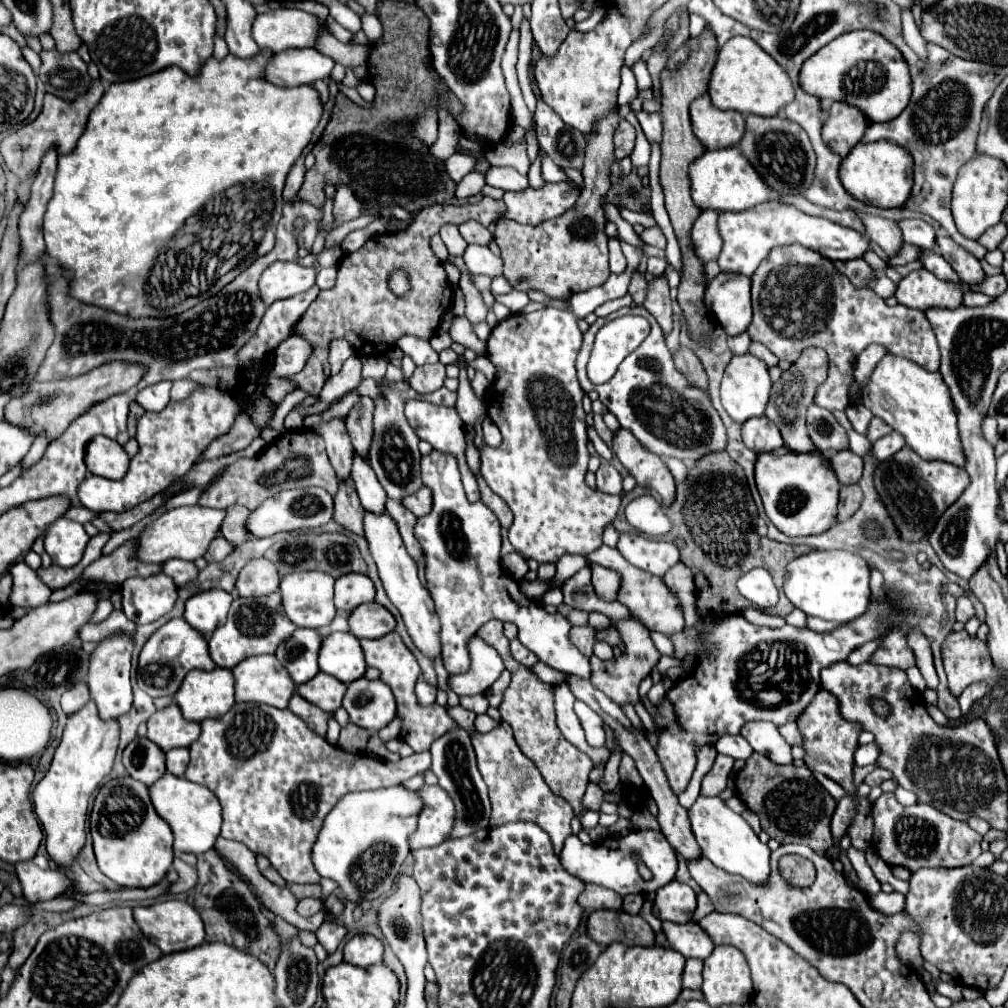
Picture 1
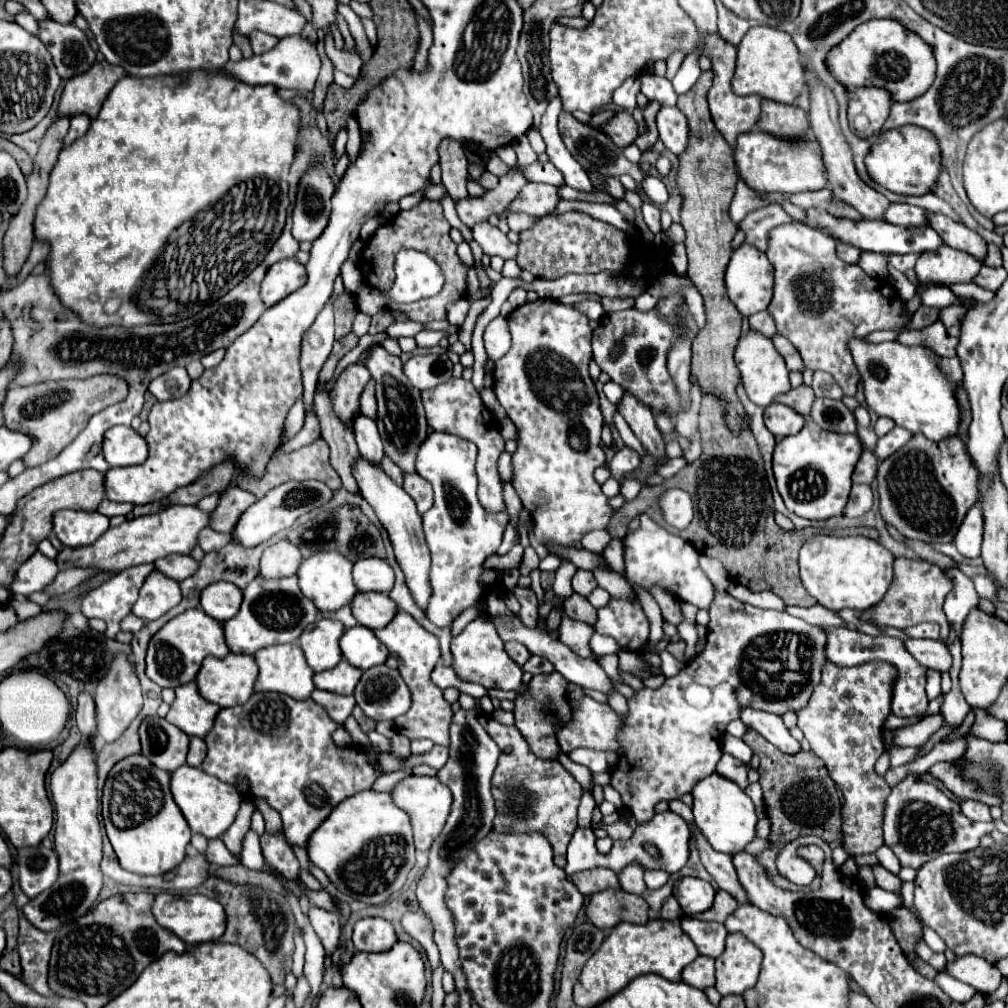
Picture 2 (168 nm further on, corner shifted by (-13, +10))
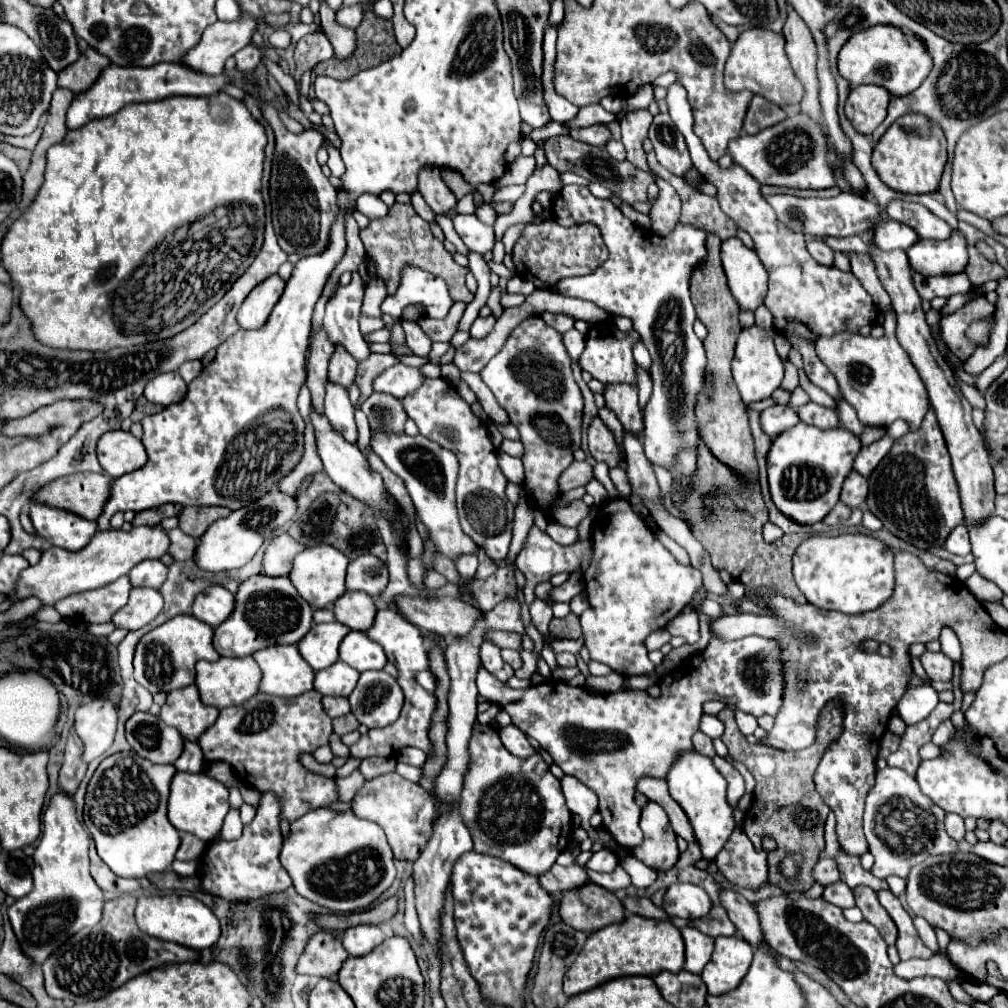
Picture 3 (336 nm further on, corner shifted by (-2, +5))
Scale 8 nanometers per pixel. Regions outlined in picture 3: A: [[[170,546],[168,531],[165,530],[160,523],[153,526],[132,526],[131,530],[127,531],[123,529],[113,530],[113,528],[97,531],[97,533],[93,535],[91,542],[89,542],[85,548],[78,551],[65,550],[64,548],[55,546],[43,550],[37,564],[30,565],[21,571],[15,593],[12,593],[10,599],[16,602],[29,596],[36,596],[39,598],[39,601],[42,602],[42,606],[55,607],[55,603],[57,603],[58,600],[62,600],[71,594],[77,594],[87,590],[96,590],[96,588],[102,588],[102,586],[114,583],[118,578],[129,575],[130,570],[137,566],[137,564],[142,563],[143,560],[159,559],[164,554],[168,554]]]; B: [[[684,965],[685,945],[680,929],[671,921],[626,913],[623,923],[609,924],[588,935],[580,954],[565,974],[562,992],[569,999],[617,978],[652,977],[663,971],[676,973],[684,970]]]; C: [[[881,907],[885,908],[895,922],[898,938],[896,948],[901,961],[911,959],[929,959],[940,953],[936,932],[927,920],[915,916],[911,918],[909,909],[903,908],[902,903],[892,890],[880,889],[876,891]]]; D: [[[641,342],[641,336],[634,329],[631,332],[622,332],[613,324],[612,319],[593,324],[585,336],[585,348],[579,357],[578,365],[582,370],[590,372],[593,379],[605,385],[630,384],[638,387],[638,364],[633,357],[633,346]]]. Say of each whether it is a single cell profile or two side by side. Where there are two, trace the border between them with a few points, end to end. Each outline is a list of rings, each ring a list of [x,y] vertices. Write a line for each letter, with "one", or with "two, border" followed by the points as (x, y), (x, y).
A: one
B: one
C: two, border (912, 918), (916, 934), (934, 953)
D: one

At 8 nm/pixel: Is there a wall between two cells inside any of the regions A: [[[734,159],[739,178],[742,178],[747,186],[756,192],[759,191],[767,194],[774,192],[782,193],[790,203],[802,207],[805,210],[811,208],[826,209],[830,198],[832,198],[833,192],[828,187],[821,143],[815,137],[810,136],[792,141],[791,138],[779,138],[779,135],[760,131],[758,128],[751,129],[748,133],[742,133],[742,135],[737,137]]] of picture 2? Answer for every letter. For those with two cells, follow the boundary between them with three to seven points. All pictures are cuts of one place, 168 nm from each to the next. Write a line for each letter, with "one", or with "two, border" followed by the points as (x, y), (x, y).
A: two, border (827, 187), (792, 192), (786, 196)

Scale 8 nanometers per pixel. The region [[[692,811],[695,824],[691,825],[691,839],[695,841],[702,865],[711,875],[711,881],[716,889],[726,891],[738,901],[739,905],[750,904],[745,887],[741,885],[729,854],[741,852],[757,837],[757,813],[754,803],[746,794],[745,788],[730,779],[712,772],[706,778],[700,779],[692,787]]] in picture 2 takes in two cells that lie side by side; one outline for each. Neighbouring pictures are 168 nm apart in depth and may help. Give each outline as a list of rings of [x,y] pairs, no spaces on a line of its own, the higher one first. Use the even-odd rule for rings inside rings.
[[[712,772],[694,784],[691,795],[694,825],[700,829],[714,851],[735,854],[745,849],[757,837],[759,818],[745,788],[740,788],[734,781]]]
[[[691,825],[691,839],[695,841],[702,865],[711,875],[716,889],[726,891],[738,901],[739,905],[750,904],[745,887],[741,885],[733,864],[733,857],[727,853],[716,852],[701,834],[697,826]]]

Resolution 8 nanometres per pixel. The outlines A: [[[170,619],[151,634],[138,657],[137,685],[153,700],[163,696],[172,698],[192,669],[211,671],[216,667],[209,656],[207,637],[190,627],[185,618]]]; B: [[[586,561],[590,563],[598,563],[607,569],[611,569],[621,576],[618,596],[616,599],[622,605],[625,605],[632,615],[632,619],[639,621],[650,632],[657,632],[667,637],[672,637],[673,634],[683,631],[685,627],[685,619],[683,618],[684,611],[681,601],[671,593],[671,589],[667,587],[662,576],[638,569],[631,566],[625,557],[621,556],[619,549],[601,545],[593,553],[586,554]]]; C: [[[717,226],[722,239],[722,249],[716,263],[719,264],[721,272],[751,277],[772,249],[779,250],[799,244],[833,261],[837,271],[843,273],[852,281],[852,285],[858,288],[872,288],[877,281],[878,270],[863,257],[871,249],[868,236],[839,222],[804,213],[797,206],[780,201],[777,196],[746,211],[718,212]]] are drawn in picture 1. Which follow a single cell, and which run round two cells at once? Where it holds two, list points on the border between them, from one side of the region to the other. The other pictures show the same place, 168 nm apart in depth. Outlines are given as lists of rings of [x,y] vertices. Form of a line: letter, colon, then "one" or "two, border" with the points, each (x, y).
A: one
B: one
C: two, border (862, 257), (848, 258), (846, 260), (838, 259), (834, 262)

